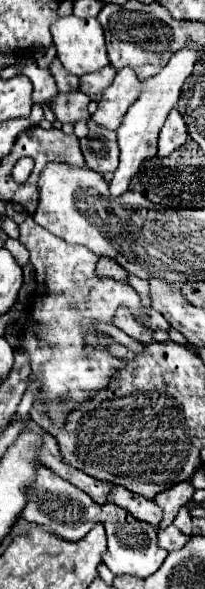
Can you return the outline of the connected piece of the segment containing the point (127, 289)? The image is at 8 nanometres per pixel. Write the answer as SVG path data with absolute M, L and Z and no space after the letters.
M30 215L20 225L18 241L30 251L30 263L34 265L34 273L36 273L36 293L34 293L34 301L30 307L30 321L24 327L22 341L20 341L20 349L22 349L22 353L26 353L30 357L30 367L32 367L28 385L32 385L32 383L38 385L34 397L42 397L42 401L36 399L34 403L38 403L46 409L46 415L50 417L54 427L62 429L66 425L66 417L78 405L90 401L94 393L104 391L110 385L110 381L114 379L114 375L118 371L126 369L126 361L112 355L112 351L108 347L94 345L90 349L90 345L86 343L86 335L98 335L100 333L98 323L114 323L114 315L120 307L126 307L142 327L146 327L148 315L146 315L146 307L142 305L140 295L134 291L134 287L130 283L116 281L110 277L100 277L96 273L98 257L92 251L88 251L84 245L72 245L72 243L52 235L48 229L40 227Z

